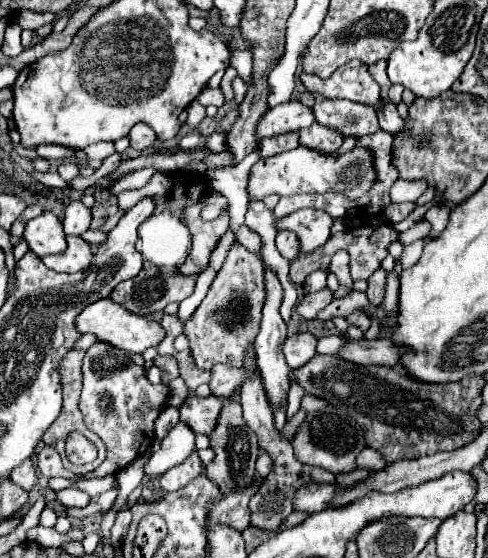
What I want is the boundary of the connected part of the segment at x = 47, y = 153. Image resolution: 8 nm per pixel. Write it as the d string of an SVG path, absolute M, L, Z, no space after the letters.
M46 144L39 145L36 148L36 153L39 157L46 160L62 160L72 157L75 150L56 144Z

